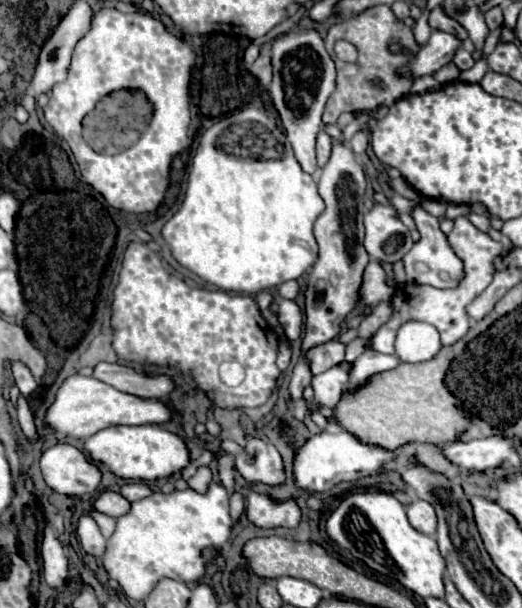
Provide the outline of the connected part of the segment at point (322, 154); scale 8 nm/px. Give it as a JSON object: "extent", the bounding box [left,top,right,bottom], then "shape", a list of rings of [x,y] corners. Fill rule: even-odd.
{"extent":[317,131,333,167],"shape":[[[321,131],[317,135],[317,163],[319,163],[319,167],[327,165],[329,157],[331,157],[331,149],[333,149],[333,139],[325,131]]]}

